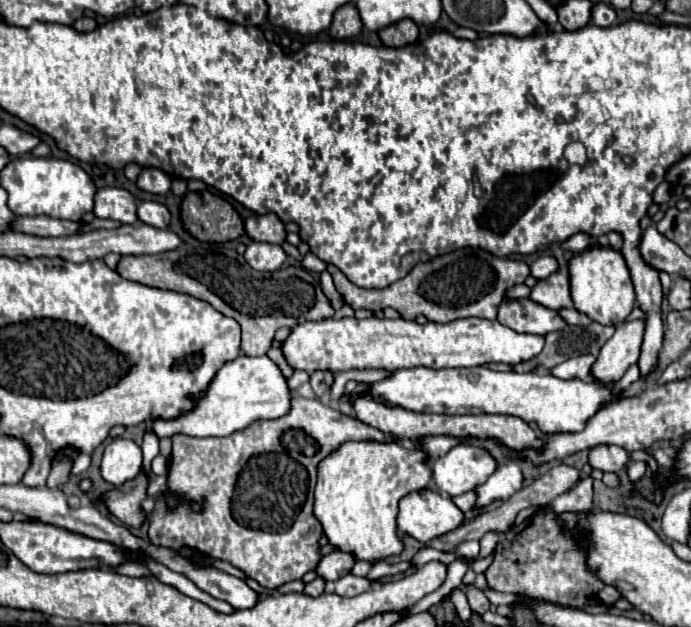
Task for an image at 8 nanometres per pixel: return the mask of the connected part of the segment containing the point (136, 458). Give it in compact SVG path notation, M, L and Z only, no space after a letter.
M116 437L112 439L102 455L102 477L116 485L122 485L124 481L130 481L140 473L142 469L142 451L140 447L130 441Z

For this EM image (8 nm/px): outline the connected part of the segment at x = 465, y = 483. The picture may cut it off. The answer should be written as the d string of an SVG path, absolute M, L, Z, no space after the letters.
M456 445L432 463L432 479L438 491L450 497L482 485L496 469L494 457L476 445Z

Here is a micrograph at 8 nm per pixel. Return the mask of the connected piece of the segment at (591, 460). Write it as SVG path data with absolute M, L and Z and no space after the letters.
M596 445L588 453L588 465L600 471L622 471L628 461L628 453L618 445Z

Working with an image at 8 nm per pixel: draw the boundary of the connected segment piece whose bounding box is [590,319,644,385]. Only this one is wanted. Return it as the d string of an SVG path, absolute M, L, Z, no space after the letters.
M626 321L616 327L616 333L602 345L590 375L592 379L612 385L616 383L630 365L638 363L640 345L644 335L644 321Z

